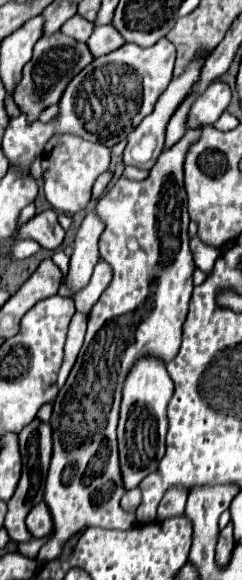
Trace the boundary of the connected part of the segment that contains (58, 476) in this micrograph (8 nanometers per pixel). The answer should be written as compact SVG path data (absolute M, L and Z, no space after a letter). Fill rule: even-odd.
M201 130L185 132L185 136L169 150L157 158L151 174L143 182L119 178L117 184L99 200L97 214L105 222L105 230L99 240L101 258L111 264L113 268L113 282L101 294L99 302L89 312L87 320L87 334L85 344L79 352L79 358L65 382L59 390L59 396L53 402L53 416L51 416L51 430L53 430L53 458L51 468L45 484L45 504L51 510L53 520L53 534L45 546L41 546L37 562L45 564L61 556L61 548L71 534L77 534L85 526L99 526L99 528L117 528L129 530L135 526L135 514L121 510L119 500L125 494L123 480L119 472L119 458L117 458L117 420L119 420L119 404L121 404L121 390L129 368L141 356L157 356L161 360L171 360L179 352L181 336L183 336L183 322L189 308L189 298L193 290L193 254L189 250L189 214L187 214L187 196L183 188L183 160L187 148L199 138ZM129 240L135 240L137 250L129 248Z

